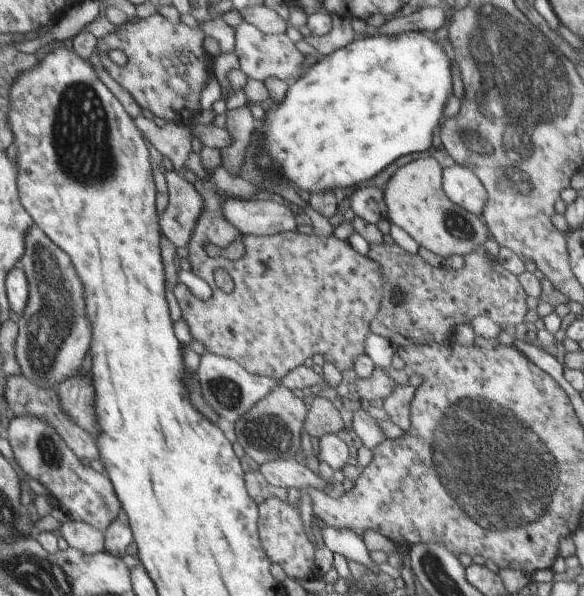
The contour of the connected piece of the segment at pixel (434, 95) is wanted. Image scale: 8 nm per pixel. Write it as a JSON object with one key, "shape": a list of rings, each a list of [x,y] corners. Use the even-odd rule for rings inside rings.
{"shape":[[[406,32],[395,36],[372,35],[363,39],[353,39],[344,47],[321,57],[315,64],[308,67],[303,74],[300,74],[298,78],[289,82],[283,99],[277,104],[274,103],[265,111],[262,121],[257,122],[255,127],[259,137],[256,143],[257,150],[254,154],[254,165],[260,171],[264,171],[264,175],[278,177],[280,181],[290,185],[296,192],[303,189],[309,194],[319,194],[325,190],[332,192],[333,189],[356,187],[358,183],[378,175],[378,171],[382,171],[386,165],[390,165],[398,157],[408,155],[408,153],[426,151],[430,147],[430,141],[432,141],[434,135],[432,129],[440,121],[440,113],[442,113],[442,107],[444,107],[448,95],[450,95],[450,63],[448,63],[446,55],[442,53],[442,49],[437,45],[437,42],[433,42],[426,33]]]}

